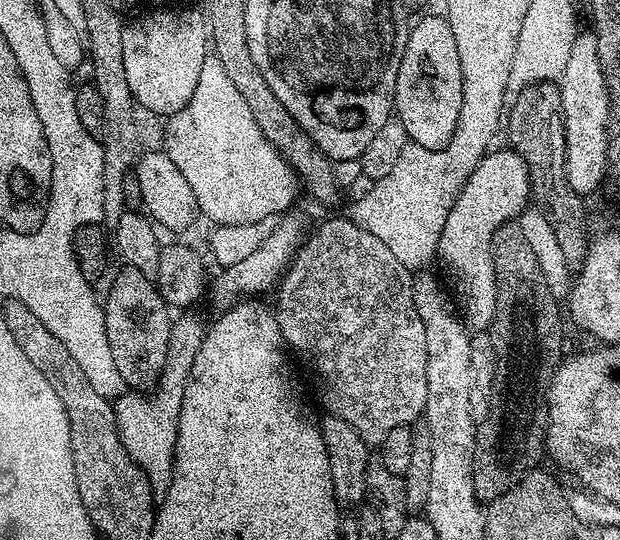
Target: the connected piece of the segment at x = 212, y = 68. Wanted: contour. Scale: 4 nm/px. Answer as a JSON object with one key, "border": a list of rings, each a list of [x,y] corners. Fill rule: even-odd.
{"border":[[[206,54],[195,93],[205,99],[205,163],[193,163],[193,179],[188,179],[187,182],[194,189],[200,214],[222,223],[222,227],[215,228],[209,235],[209,251],[218,263],[217,267],[222,269],[246,259],[271,236],[278,216],[296,204],[293,202],[297,199],[297,191],[299,195],[299,180],[285,157],[273,148],[267,137],[263,137],[247,101],[240,96],[239,89],[224,72],[217,55]]]}

